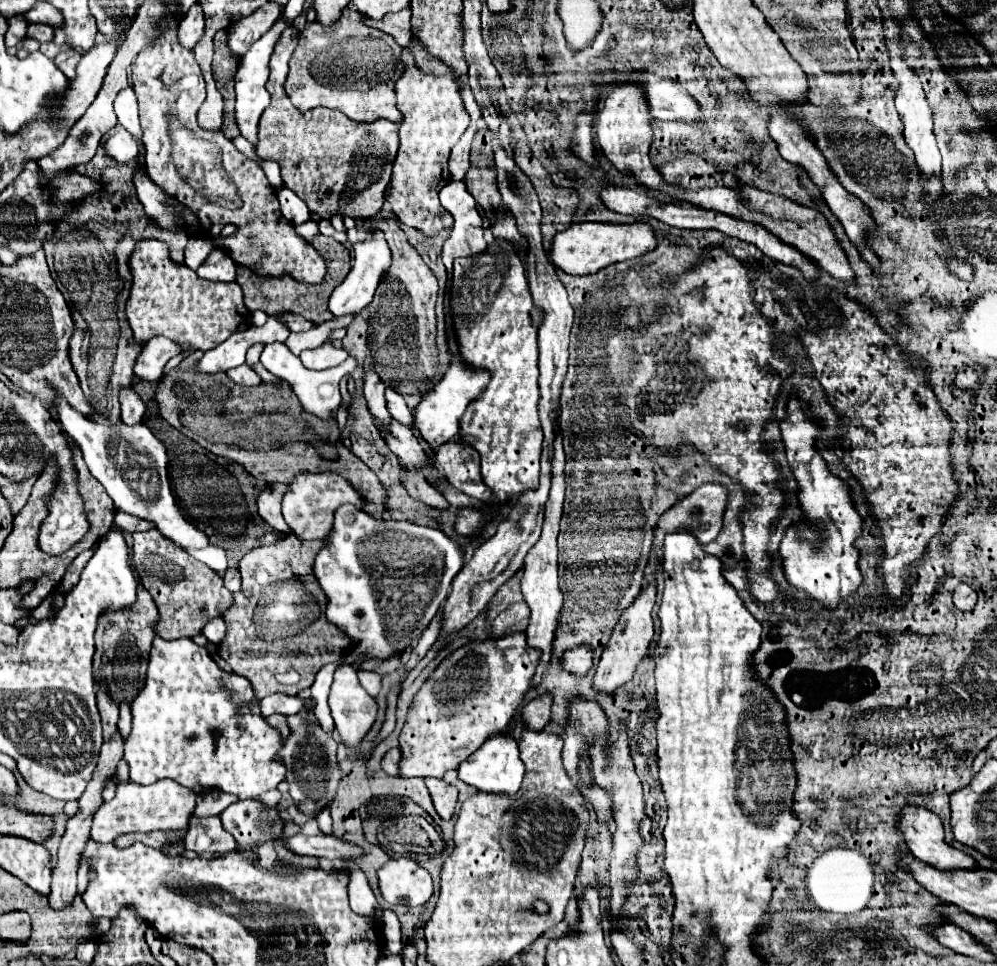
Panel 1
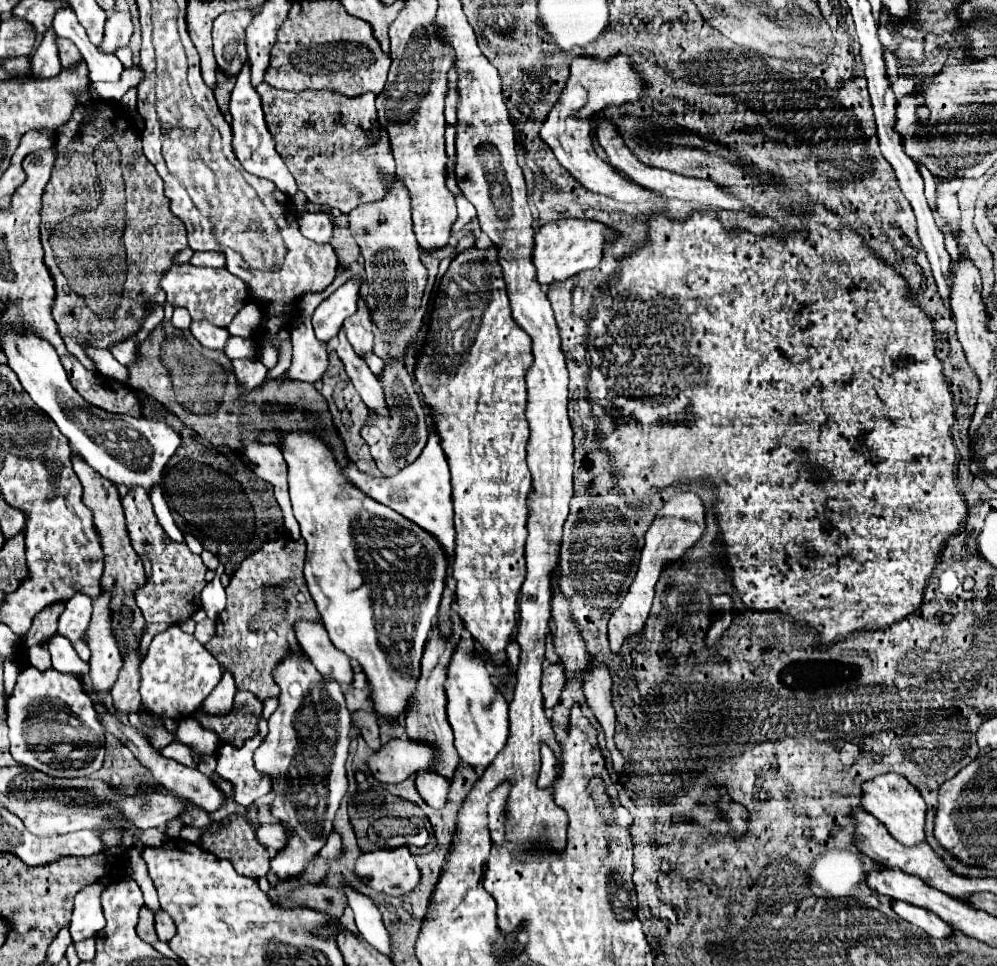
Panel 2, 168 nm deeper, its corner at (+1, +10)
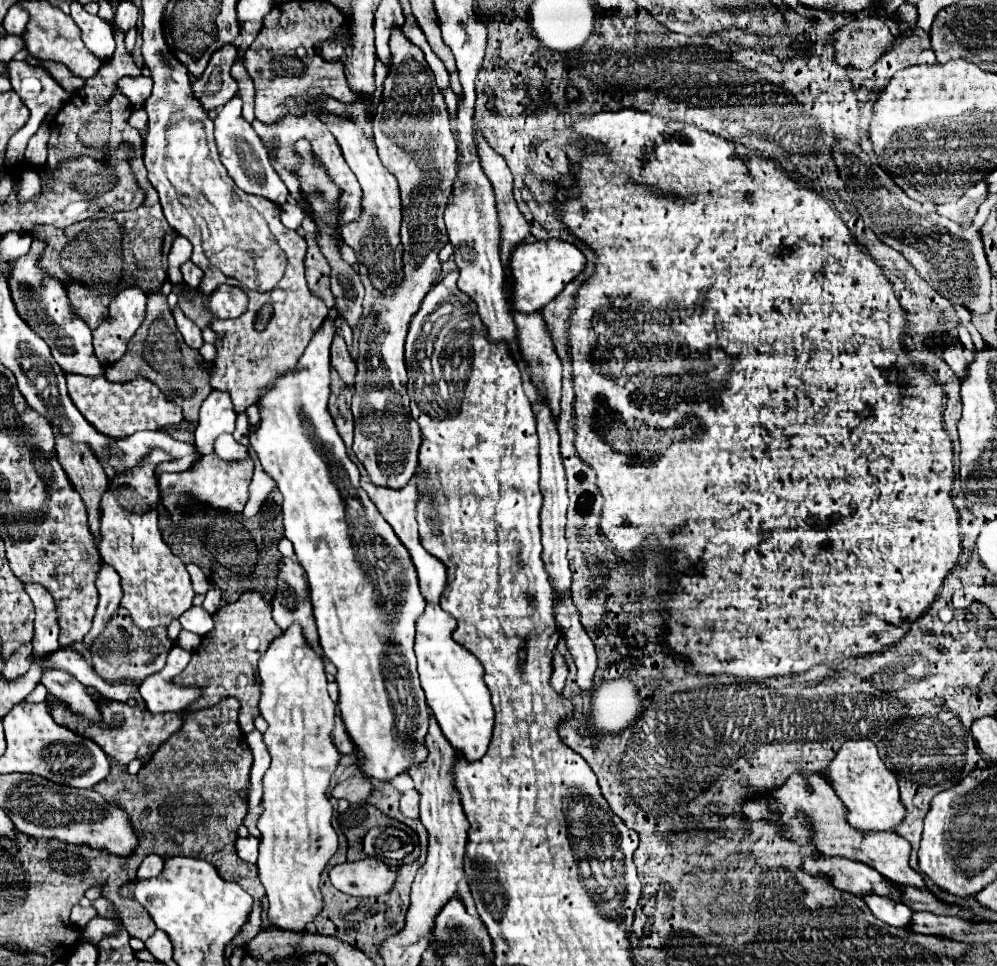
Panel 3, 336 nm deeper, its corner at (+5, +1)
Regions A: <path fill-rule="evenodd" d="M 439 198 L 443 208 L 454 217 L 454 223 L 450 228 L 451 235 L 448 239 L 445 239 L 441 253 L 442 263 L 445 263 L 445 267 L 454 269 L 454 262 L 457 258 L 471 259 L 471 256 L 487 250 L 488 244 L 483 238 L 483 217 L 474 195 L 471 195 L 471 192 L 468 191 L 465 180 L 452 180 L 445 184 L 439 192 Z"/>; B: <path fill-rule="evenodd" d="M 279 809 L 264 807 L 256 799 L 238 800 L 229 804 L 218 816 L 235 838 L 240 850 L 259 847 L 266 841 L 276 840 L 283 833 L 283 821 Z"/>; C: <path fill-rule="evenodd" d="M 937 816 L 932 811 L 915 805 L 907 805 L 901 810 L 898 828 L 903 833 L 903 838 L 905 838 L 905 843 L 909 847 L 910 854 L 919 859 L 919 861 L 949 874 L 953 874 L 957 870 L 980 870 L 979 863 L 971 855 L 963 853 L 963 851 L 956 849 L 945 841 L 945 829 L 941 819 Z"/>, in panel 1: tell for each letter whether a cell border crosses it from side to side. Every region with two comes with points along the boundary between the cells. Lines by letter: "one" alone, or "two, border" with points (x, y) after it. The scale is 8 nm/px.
A: one
B: one
C: one

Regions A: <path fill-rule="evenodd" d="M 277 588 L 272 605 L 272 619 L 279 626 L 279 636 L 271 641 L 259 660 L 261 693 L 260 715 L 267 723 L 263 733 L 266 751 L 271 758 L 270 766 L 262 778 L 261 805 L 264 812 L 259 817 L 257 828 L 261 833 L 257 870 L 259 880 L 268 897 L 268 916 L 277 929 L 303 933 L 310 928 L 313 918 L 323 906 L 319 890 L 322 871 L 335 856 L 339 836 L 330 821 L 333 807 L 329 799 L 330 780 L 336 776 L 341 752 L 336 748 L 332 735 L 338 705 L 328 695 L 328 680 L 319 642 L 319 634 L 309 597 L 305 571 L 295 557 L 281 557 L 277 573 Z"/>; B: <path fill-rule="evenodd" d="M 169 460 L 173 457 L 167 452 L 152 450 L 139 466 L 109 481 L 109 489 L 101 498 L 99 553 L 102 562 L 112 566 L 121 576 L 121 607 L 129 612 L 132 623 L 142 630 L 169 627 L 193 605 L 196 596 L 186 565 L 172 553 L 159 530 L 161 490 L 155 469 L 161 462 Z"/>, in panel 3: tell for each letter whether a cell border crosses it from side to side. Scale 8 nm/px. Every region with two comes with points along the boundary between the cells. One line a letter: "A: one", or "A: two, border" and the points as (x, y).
A: two, border (280, 633), (292, 623), (296, 623), (301, 628), (306, 644), (322, 661)
B: one

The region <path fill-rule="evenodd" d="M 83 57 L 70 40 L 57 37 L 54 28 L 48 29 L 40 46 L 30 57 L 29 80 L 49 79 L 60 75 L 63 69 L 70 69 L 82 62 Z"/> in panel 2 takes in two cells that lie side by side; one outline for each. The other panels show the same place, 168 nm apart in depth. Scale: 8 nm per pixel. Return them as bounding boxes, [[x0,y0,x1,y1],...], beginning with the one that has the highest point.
[[26,28,63,79],[56,37,83,69]]

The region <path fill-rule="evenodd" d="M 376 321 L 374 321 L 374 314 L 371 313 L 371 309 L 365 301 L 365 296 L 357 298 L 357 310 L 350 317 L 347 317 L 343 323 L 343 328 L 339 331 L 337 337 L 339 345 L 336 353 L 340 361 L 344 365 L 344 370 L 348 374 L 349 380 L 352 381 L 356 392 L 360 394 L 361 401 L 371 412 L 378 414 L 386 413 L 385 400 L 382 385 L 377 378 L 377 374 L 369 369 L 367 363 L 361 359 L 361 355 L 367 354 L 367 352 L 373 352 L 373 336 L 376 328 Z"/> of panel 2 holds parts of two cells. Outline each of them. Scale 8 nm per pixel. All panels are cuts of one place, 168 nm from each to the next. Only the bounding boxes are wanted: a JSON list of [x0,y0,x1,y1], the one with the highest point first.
[[343,296,376,355],[336,328,386,413]]

